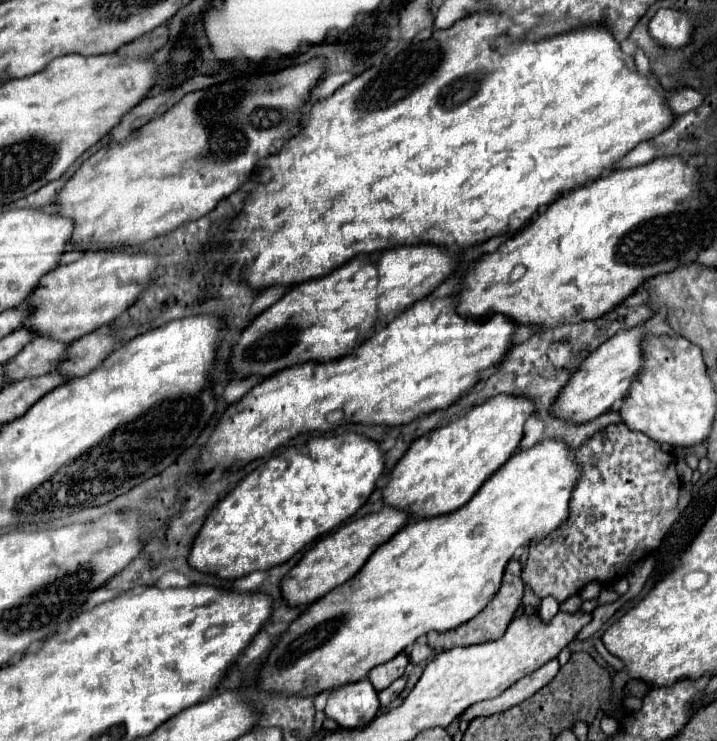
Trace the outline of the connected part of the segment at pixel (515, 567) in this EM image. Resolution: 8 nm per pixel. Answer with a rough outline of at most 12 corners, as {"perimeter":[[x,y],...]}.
{"perimeter":[[521,563],[495,599],[457,631],[427,633],[437,653],[501,639],[523,597]]}

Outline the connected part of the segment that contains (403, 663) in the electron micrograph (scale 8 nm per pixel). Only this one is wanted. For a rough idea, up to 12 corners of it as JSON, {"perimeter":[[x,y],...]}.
{"perimeter":[[407,655],[371,669],[369,681],[383,691],[405,673]]}

